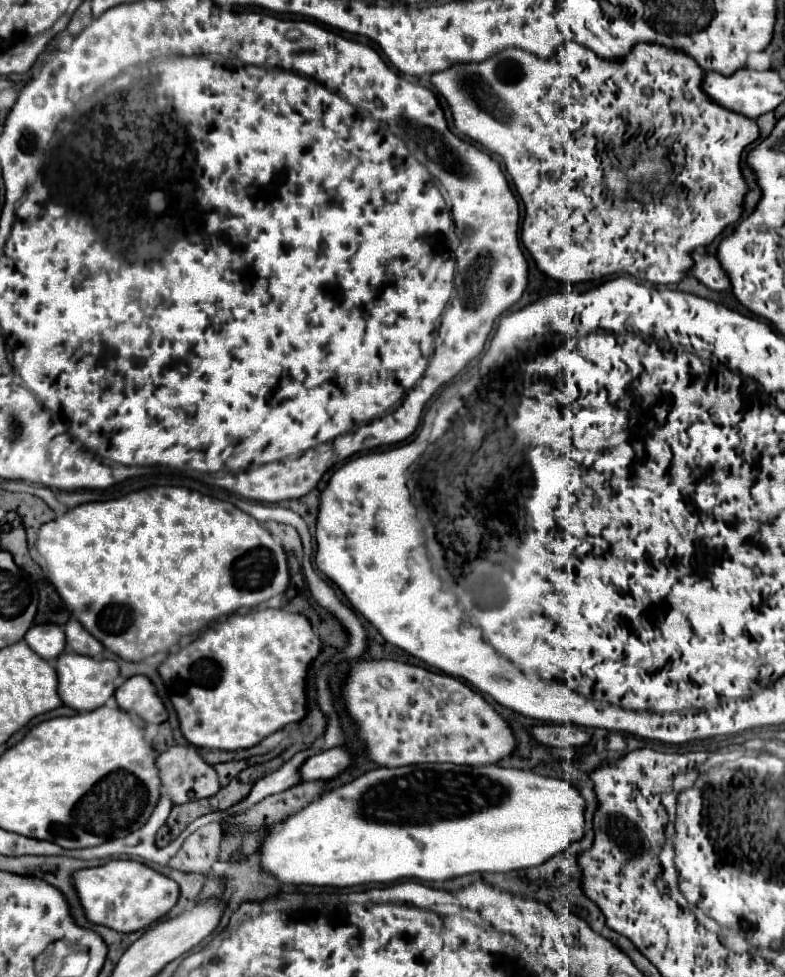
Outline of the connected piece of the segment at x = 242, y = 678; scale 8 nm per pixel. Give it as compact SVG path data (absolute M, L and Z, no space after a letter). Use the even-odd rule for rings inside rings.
M262 608L244 616L234 614L226 622L218 622L206 630L202 638L180 648L178 654L170 654L160 666L160 674L178 710L182 734L190 744L198 748L238 750L252 748L266 736L306 716L306 674L320 652L322 640L304 614L282 608Z

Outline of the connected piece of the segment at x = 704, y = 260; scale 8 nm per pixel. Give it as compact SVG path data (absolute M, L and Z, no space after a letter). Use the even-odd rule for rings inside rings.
M694 254L694 270L692 276L696 276L702 284L706 284L710 290L730 290L730 278L724 272L722 264L718 262L718 258L708 256L708 254Z

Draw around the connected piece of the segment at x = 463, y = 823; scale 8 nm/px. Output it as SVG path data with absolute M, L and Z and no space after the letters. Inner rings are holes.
M422 764L422 766L400 766L400 768L376 768L350 784L338 786L326 792L322 798L314 800L310 806L288 818L276 832L272 832L262 848L260 862L266 872L272 872L284 884L310 884L310 886L336 886L348 888L358 884L390 884L402 878L416 878L424 882L448 880L472 872L510 872L520 868L530 868L546 862L548 858L564 852L572 840L580 840L584 834L584 816L582 816L584 800L582 796L558 778L544 778L540 774L528 770L514 768L498 768L498 766L450 766L450 764Z

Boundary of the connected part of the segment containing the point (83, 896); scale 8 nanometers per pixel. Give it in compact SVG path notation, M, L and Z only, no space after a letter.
M110 860L104 866L84 868L72 874L82 910L90 924L106 926L116 932L138 932L152 922L164 918L178 900L178 884L164 874L134 862L134 860Z

